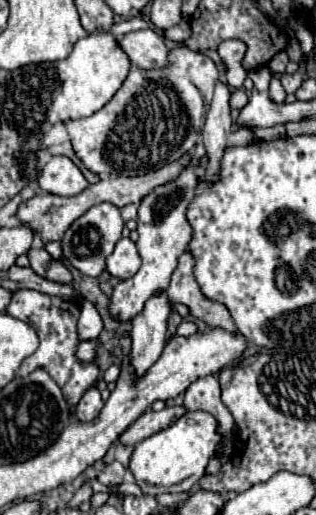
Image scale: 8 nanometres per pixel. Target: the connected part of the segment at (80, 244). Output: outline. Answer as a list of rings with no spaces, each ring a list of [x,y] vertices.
[[[102,202],[102,204],[92,206],[84,216],[80,216],[76,222],[72,222],[70,228],[66,230],[66,234],[62,238],[64,258],[68,260],[70,266],[80,270],[84,276],[98,278],[106,268],[106,262],[104,262],[106,256],[112,254],[116,242],[122,238],[122,228],[124,228],[124,220],[120,216],[120,210],[114,204]]]

